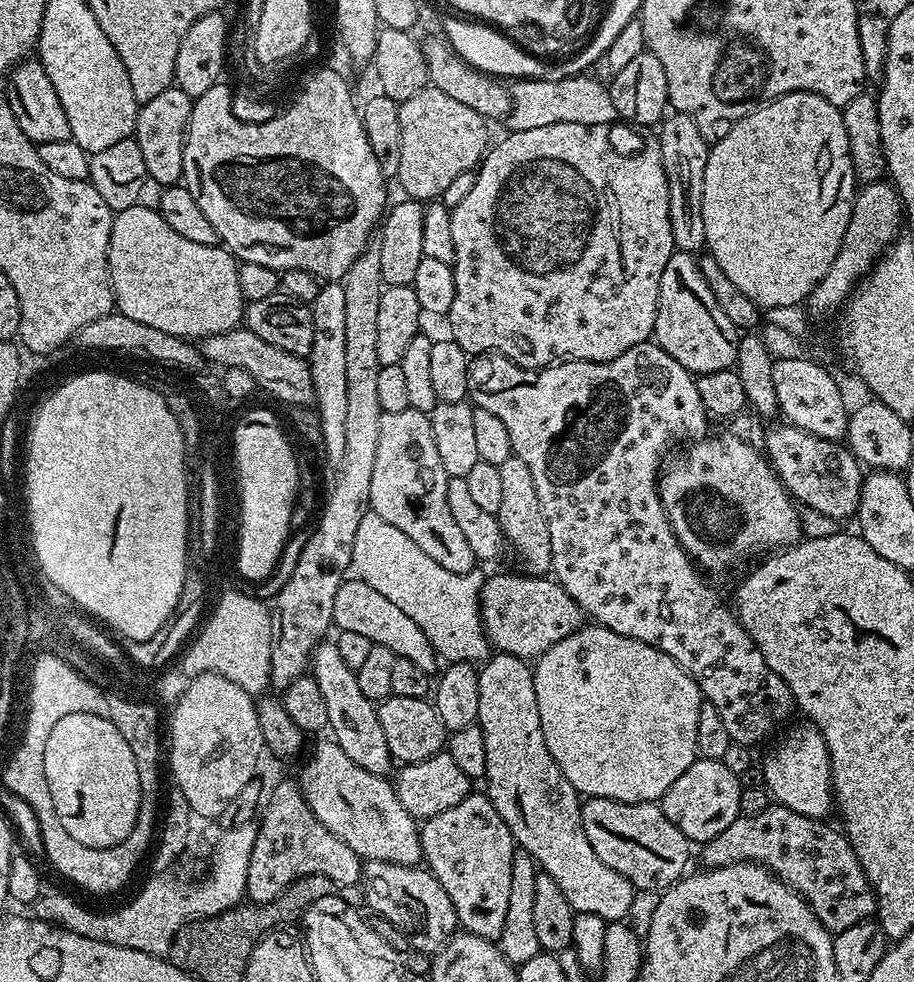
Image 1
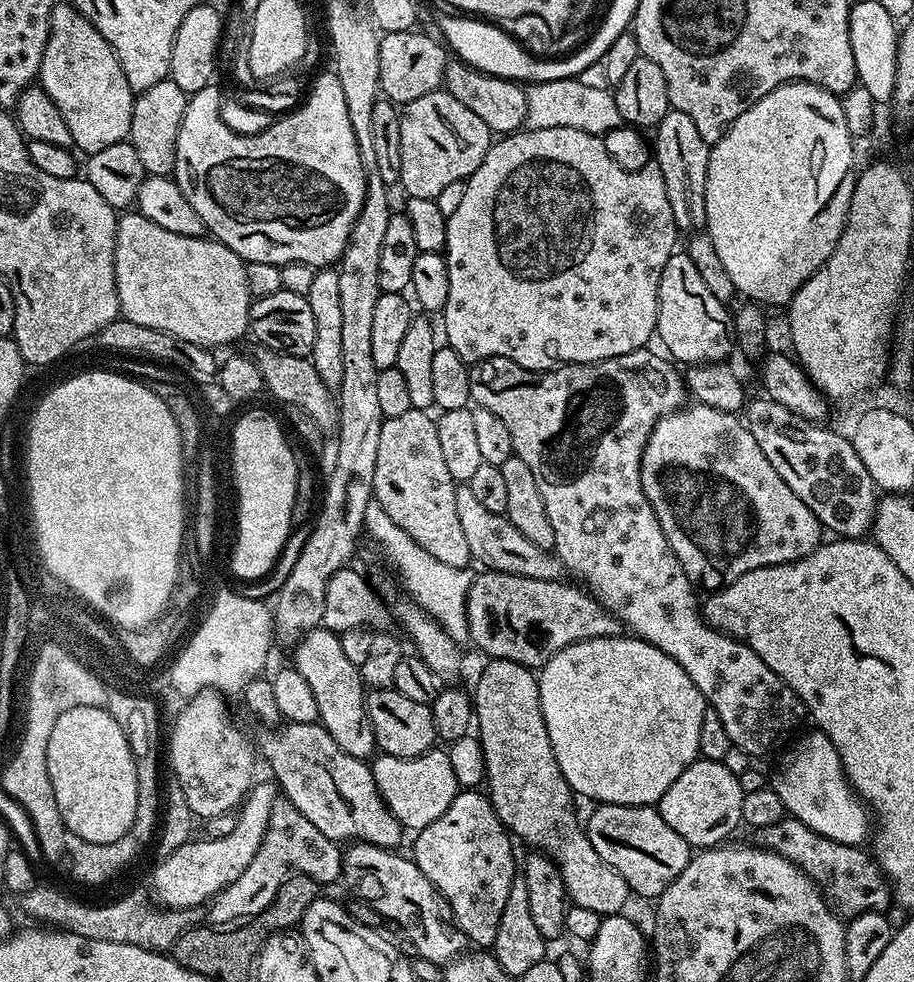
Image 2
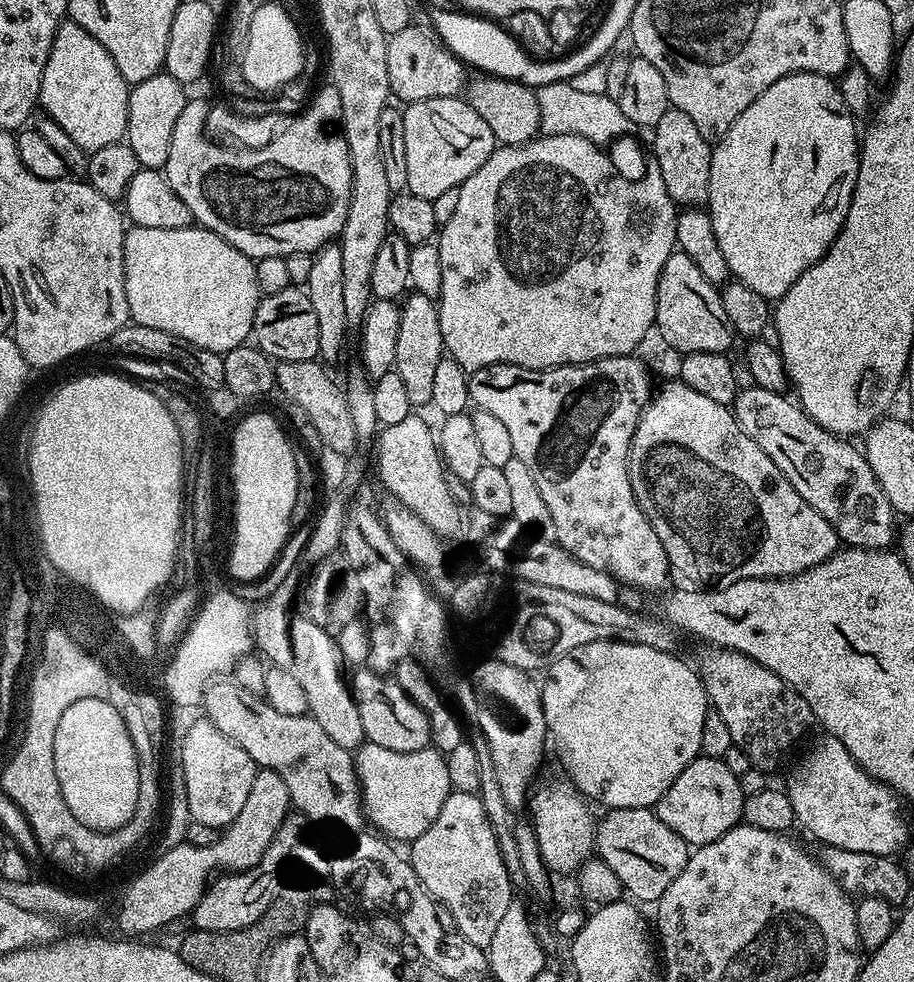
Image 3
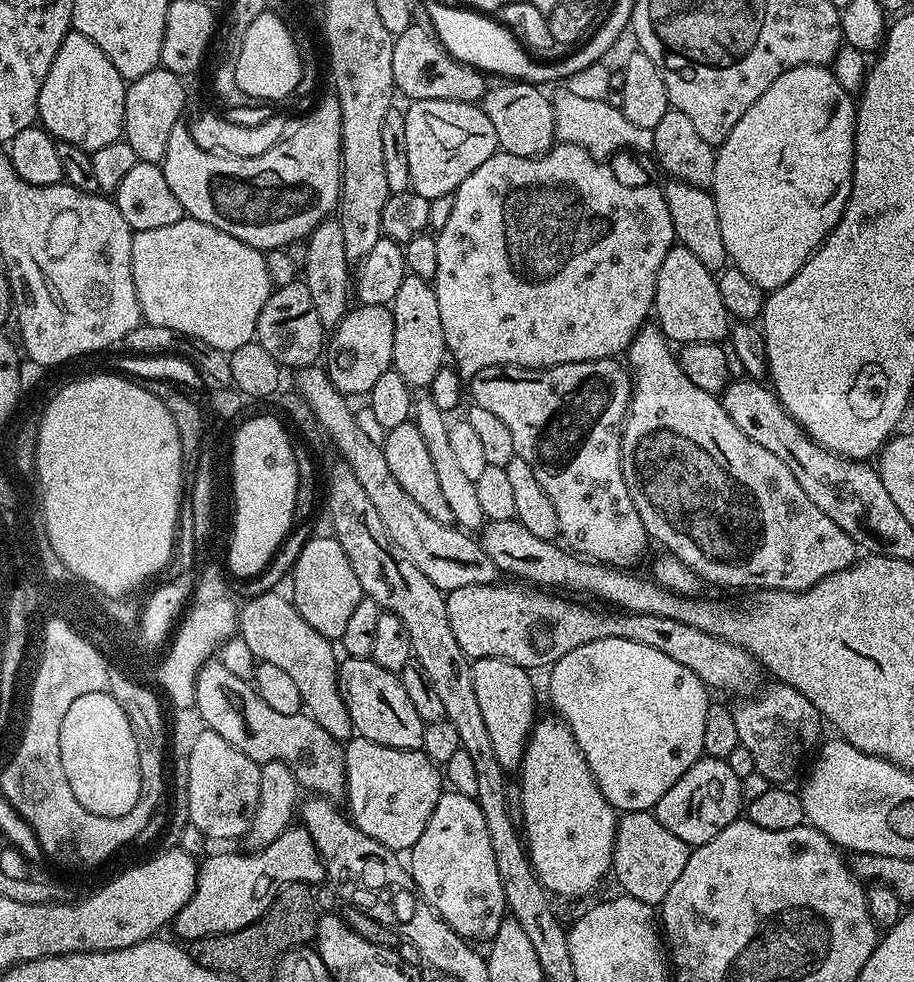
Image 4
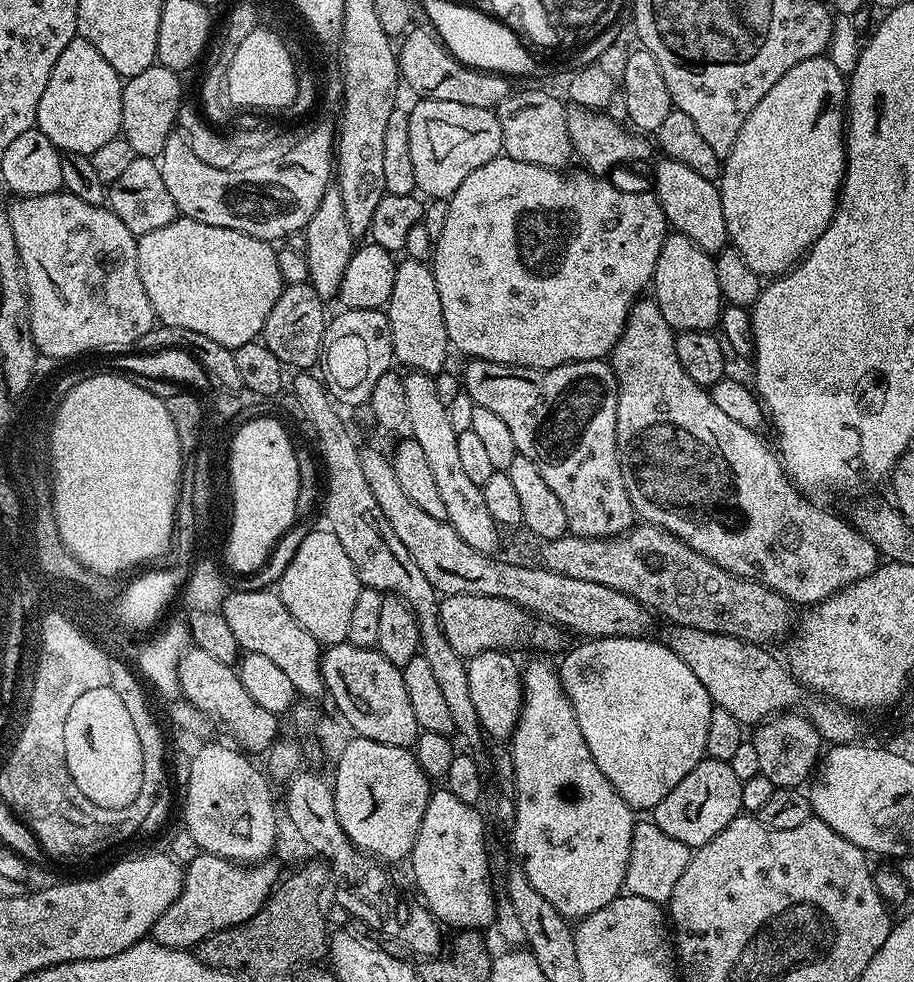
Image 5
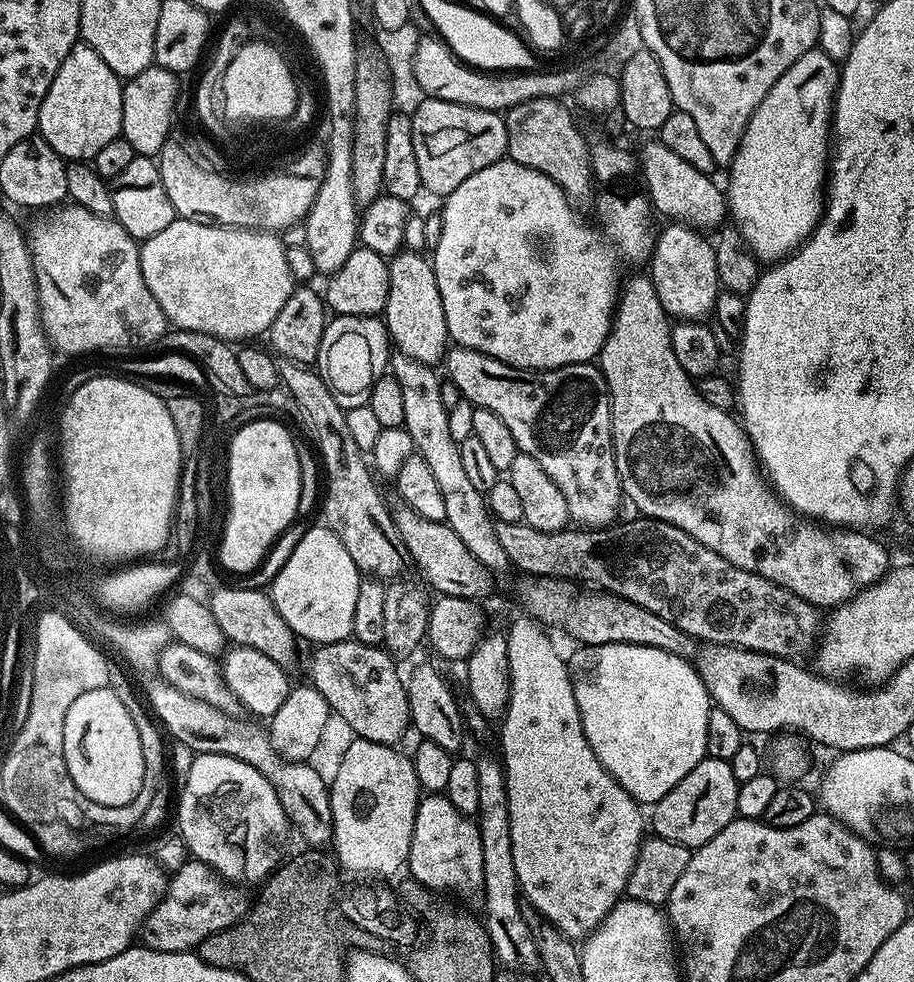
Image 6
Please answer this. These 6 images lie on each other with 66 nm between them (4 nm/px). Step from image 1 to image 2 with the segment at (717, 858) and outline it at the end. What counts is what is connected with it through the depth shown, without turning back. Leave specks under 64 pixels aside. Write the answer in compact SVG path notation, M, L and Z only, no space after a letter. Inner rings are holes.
M791 818L767 824L766 827L759 829L758 836L759 843L768 851L782 854L820 885L825 900L837 916L853 918L863 912L889 911L888 904L893 903L892 889L884 873L880 871L879 864L867 851L863 852L865 850L863 847L834 842L810 830L810 826Z

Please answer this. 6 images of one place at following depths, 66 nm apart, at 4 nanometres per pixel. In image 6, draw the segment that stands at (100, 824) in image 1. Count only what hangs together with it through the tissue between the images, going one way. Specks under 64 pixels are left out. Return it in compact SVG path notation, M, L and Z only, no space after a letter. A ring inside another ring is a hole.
M111 688L92 690L74 698L74 706L70 706L66 714L66 730L64 731L64 761L66 770L70 770L70 778L74 778L74 786L86 794L86 798L102 806L125 805L136 796L136 788L140 788L140 755L142 742L138 742L138 726L134 726L134 718L130 718L130 710L122 706L122 698Z

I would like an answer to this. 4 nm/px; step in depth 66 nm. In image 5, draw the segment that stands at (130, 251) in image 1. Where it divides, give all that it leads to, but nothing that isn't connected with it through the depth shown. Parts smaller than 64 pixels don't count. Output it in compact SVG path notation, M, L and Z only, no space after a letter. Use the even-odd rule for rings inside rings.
M185 215L170 222L170 226L162 226L162 230L139 237L136 249L138 274L142 278L142 286L146 286L157 321L170 328L185 328L194 330L194 334L206 334L206 338L214 338L214 342L222 342L222 346L233 350L253 343L263 333L266 318L270 318L286 287L278 270L277 249L269 241L247 236L238 230L210 226Z

